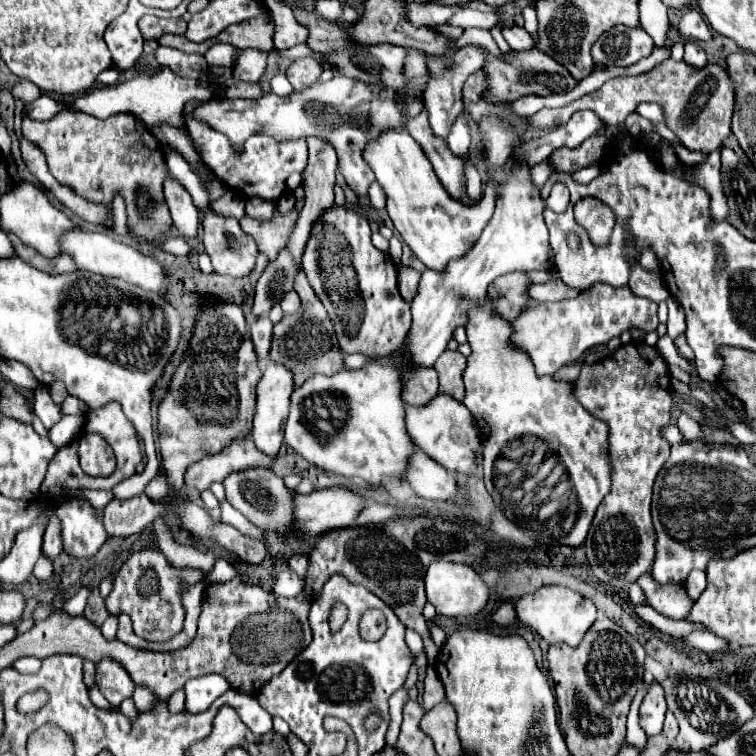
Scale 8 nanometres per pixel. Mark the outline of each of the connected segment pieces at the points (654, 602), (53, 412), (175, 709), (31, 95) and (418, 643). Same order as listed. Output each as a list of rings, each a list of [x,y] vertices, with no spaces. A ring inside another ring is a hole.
[[[651,573],[641,575],[637,579],[637,583],[643,589],[647,603],[665,617],[685,619],[687,611],[691,611],[691,607],[695,603],[693,599],[689,599],[683,585],[679,585],[679,583],[665,583],[665,585],[655,583],[655,579],[651,579]]]
[[[45,387],[35,389],[35,405],[33,405],[33,409],[35,409],[35,415],[43,421],[43,425],[47,429],[51,429],[61,419],[61,405],[53,403],[53,399],[49,397]]]
[[[183,689],[181,691],[175,691],[171,697],[169,697],[169,711],[171,713],[183,713],[185,711],[185,695],[183,695]]]
[[[19,79],[19,83],[11,89],[13,97],[19,99],[23,103],[23,107],[27,107],[28,104],[40,97],[41,91],[37,85],[33,85],[31,81],[25,81],[25,79]]]
[[[407,629],[407,633],[405,633],[405,641],[407,641],[407,647],[409,647],[413,653],[423,651],[423,639],[421,639],[421,635],[415,635],[415,631]]]

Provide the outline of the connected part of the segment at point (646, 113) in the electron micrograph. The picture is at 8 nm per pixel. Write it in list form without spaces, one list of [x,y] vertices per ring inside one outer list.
[[[639,103],[637,105],[637,113],[645,119],[649,119],[653,125],[665,125],[665,115],[663,109],[659,107],[659,103]]]

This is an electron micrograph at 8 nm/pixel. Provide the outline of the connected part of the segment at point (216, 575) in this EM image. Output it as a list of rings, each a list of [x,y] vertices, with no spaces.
[[[219,557],[215,563],[213,573],[209,575],[209,583],[223,583],[237,577],[237,565],[225,557]]]

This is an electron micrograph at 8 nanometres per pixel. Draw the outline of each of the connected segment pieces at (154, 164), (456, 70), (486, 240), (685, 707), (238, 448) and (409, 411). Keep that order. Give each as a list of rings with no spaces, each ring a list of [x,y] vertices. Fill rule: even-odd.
[[[23,113],[23,135],[45,153],[55,179],[87,201],[109,205],[113,195],[121,193],[127,201],[129,225],[137,235],[155,241],[171,227],[169,209],[163,203],[163,181],[171,177],[165,167],[163,149],[135,115],[119,113],[99,121],[87,113],[59,113],[51,121],[35,121]],[[137,189],[145,189],[155,203],[149,215],[139,215],[135,209]]]
[[[474,44],[461,48],[451,57],[431,56],[427,59],[427,75],[429,75],[429,79],[427,79],[427,87],[423,91],[423,99],[425,99],[425,107],[429,111],[429,123],[431,123],[431,129],[433,129],[435,135],[439,135],[443,139],[447,137],[455,117],[463,109],[463,103],[461,103],[463,83],[471,73],[479,71],[484,62],[485,49]]]
[[[483,119],[481,131],[487,135],[485,159],[489,167],[489,177],[501,179],[503,187],[499,191],[499,199],[495,205],[495,213],[487,227],[483,229],[475,249],[467,251],[463,259],[455,259],[447,263],[447,271],[439,275],[439,271],[427,269],[419,281],[419,293],[411,303],[413,325],[407,335],[407,353],[411,361],[423,367],[431,367],[435,359],[445,351],[449,339],[457,325],[467,323],[467,313],[471,307],[481,307],[487,295],[487,287],[495,277],[505,275],[509,271],[531,271],[531,269],[547,269],[553,267],[553,251],[549,245],[549,233],[543,221],[545,201],[539,197],[539,189],[531,183],[531,175],[527,167],[519,167],[511,177],[499,173],[499,167],[511,157],[515,145],[513,131],[501,123],[499,119]]]
[[[671,675],[665,681],[661,681],[665,689],[667,709],[677,717],[679,721],[679,741],[675,741],[677,751],[701,751],[711,745],[715,745],[719,739],[725,739],[731,735],[731,731],[743,727],[747,719],[755,717],[753,707],[747,703],[747,699],[727,685],[725,681],[719,681],[715,677],[703,677],[703,675]]]
[[[251,437],[235,439],[227,449],[223,449],[215,455],[203,457],[199,463],[193,463],[185,473],[185,483],[191,489],[205,491],[213,483],[217,483],[217,481],[221,483],[231,473],[239,473],[239,471],[245,471],[251,467],[271,469],[273,461],[275,461],[275,457],[267,457],[267,455],[259,453],[259,449],[253,445]]]
[[[439,393],[427,407],[409,407],[405,405],[405,425],[407,433],[415,447],[423,449],[431,459],[441,463],[451,473],[475,473],[477,467],[477,451],[479,451],[479,427],[475,417],[467,411],[467,407],[451,399],[451,395]]]

